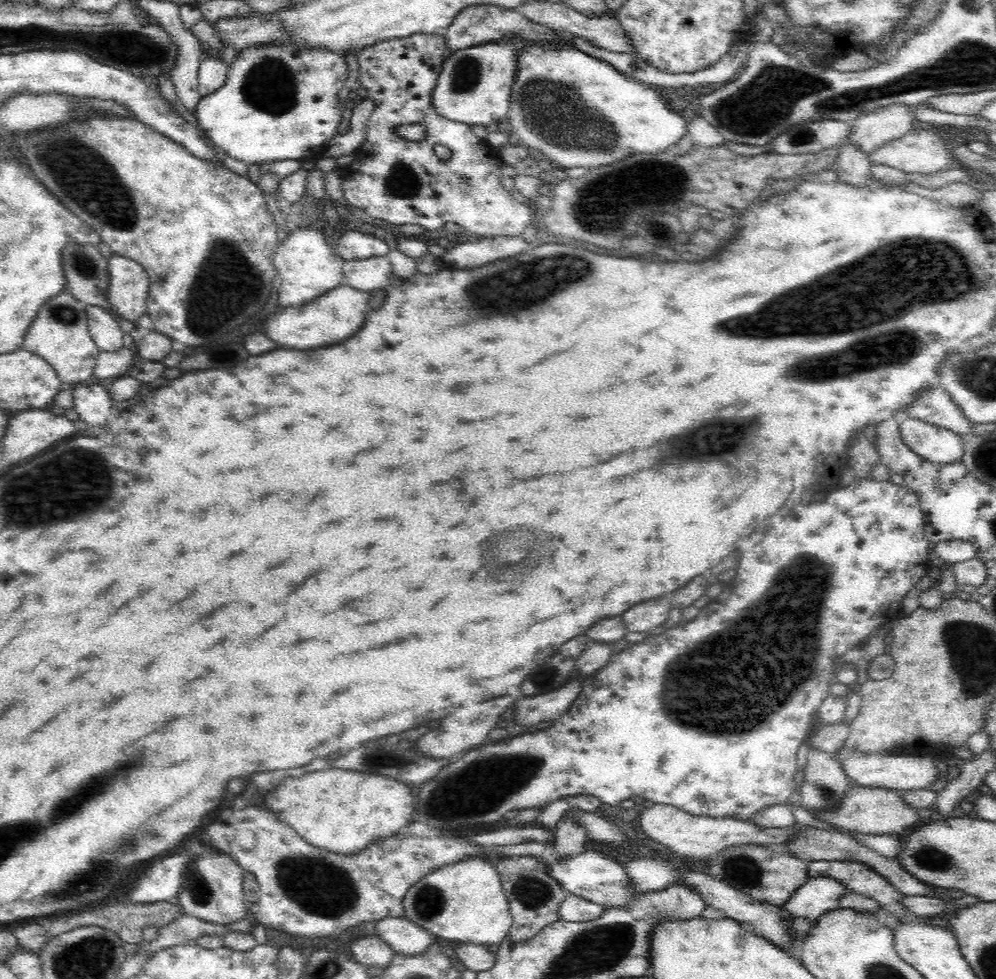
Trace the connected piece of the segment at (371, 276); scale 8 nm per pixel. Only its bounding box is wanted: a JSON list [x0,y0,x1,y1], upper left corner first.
[343,256,393,292]

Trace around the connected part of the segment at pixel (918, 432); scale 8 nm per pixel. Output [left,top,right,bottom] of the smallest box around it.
[900,418,964,464]

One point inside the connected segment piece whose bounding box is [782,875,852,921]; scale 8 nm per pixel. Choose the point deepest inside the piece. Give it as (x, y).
(820, 894)

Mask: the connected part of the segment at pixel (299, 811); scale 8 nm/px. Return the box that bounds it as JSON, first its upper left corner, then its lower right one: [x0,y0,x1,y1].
[265,768,414,856]

